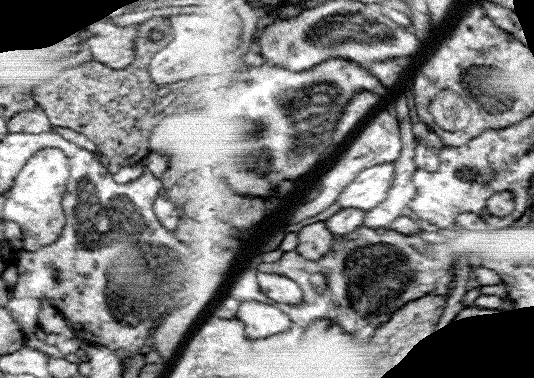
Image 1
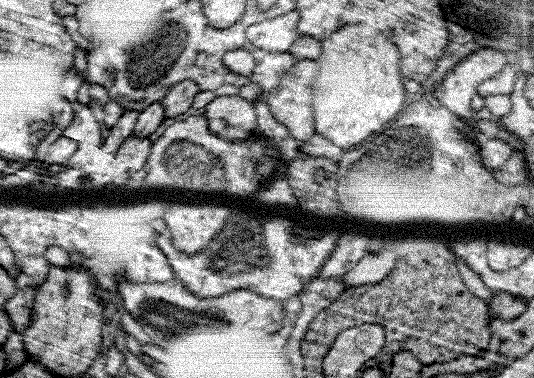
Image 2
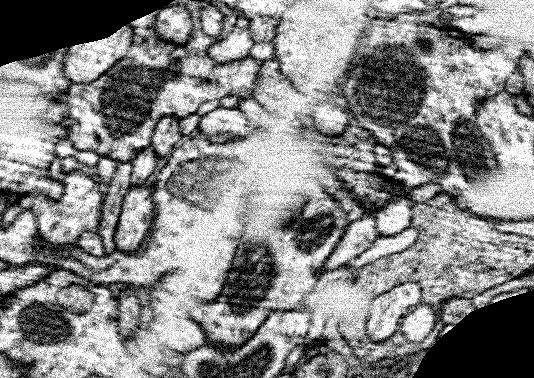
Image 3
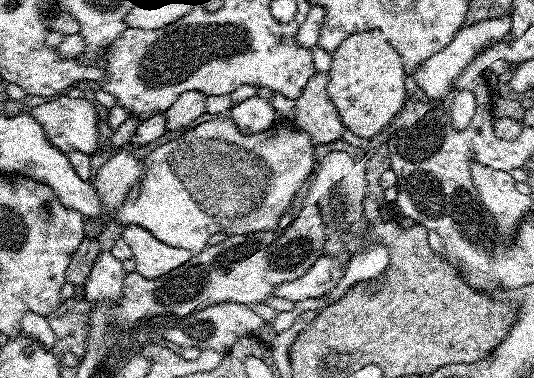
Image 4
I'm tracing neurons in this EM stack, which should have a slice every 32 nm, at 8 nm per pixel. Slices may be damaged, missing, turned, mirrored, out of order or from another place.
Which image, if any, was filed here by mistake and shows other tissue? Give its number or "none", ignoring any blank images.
none

